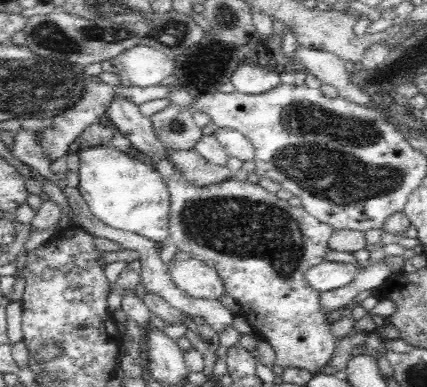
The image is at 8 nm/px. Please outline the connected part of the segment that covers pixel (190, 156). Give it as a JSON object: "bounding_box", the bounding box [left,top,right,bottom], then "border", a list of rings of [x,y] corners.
{"bounding_box":[167,148,235,189],"border":[[[194,148],[188,151],[168,149],[167,153],[170,154],[171,162],[176,170],[180,171],[188,182],[196,185],[198,189],[210,184],[222,184],[235,176],[235,173],[227,166],[215,166],[206,162],[194,151]]]}

